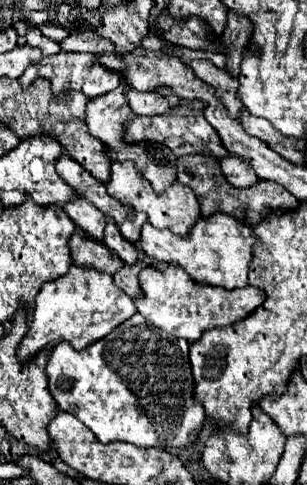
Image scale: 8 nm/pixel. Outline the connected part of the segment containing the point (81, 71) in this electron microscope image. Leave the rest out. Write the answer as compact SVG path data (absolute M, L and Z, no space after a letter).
M61 52L61 54L55 54L55 56L47 56L43 58L39 64L33 64L29 66L23 76L19 78L19 84L23 88L31 86L37 78L47 78L51 82L51 92L55 96L59 94L65 94L69 90L77 90L77 92L83 92L87 98L97 98L97 96L103 96L107 94L109 90L117 88L119 86L119 80L121 80L121 72L115 72L115 70L107 70L105 66L99 66L97 62L93 62L93 56L91 54L75 54L75 52Z

